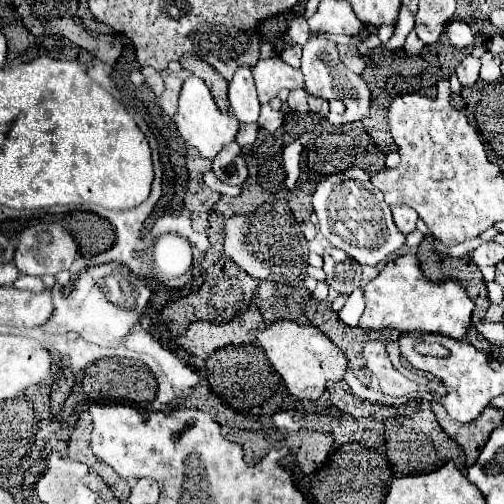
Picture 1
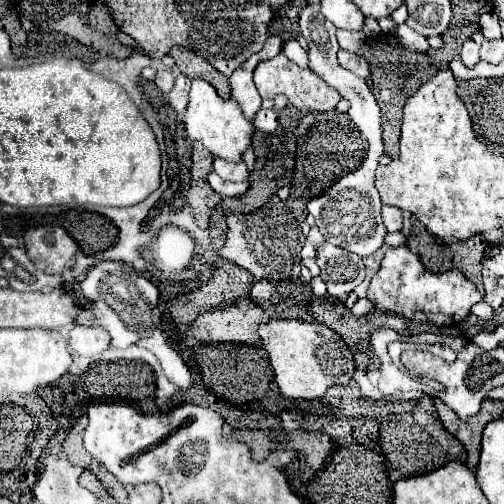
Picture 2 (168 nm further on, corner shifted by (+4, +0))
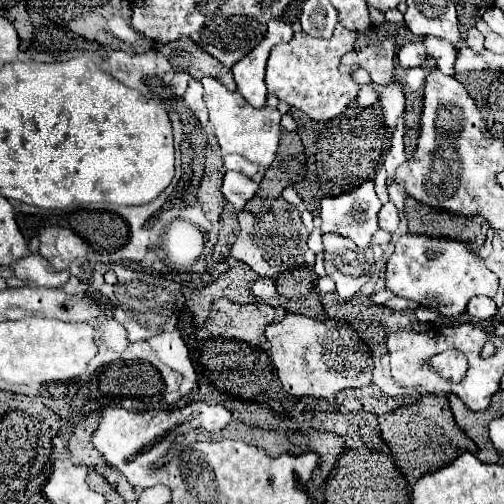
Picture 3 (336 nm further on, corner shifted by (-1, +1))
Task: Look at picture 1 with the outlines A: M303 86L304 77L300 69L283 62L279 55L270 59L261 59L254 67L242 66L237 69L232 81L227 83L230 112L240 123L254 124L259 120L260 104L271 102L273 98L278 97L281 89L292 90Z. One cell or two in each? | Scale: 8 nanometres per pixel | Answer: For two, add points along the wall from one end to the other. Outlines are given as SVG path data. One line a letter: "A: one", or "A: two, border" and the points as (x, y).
A: two, border (250, 68), (257, 99), (260, 103)

